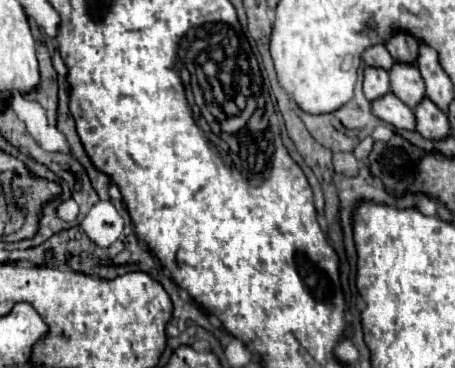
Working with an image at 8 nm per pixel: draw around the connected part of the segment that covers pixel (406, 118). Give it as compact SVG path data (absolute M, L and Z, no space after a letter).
M387 94L371 102L371 108L375 116L399 130L415 130L415 112L407 108L407 104L403 104L395 94Z

